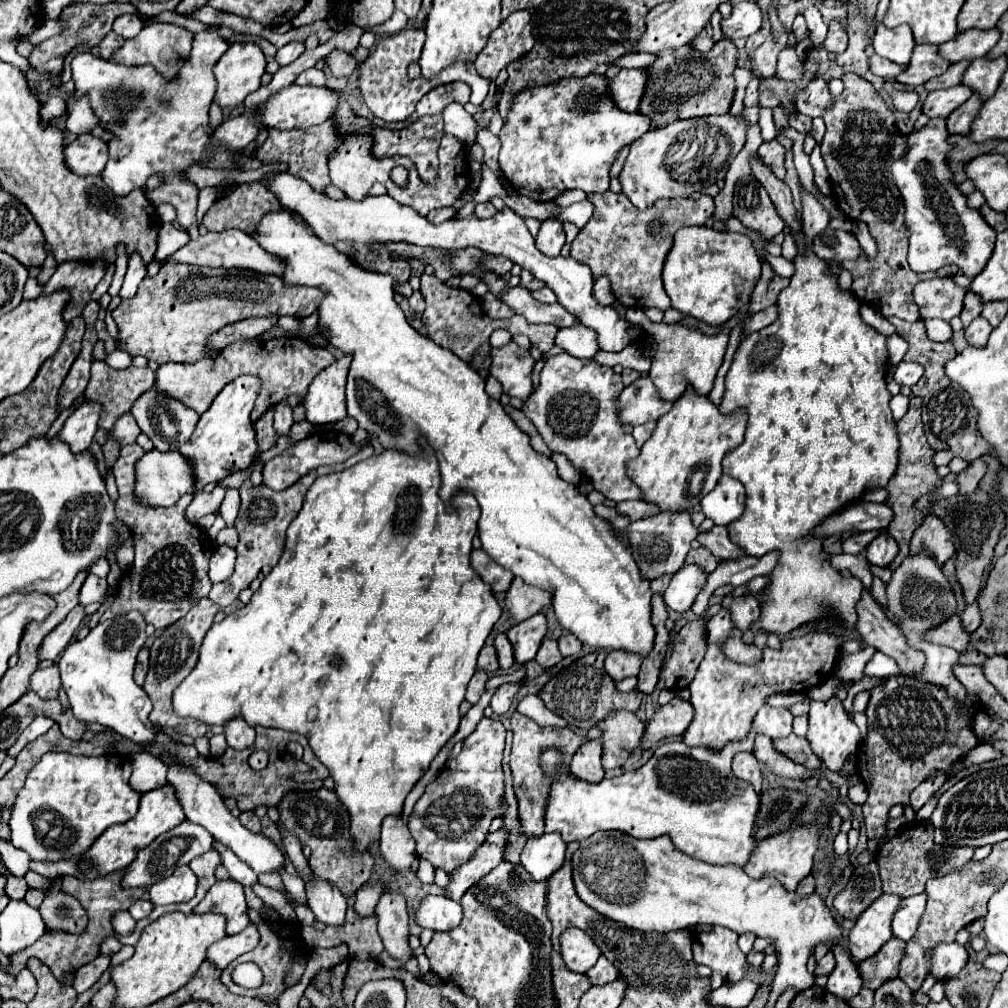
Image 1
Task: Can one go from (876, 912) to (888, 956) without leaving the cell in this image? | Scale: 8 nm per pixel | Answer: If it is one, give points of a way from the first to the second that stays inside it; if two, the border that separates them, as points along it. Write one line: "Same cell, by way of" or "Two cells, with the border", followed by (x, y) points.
Two cells, with the border (857, 963), (876, 955), (877, 951), (880, 951), (881, 947), (893, 936)

